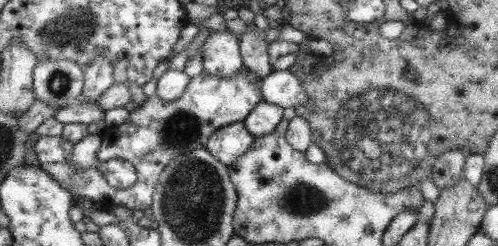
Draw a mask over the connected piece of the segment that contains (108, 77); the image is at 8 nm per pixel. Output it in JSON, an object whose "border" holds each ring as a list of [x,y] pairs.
{"border":[[[97,56],[87,64],[85,69],[85,85],[83,96],[95,101],[114,84],[116,75],[114,65],[108,57]]]}

